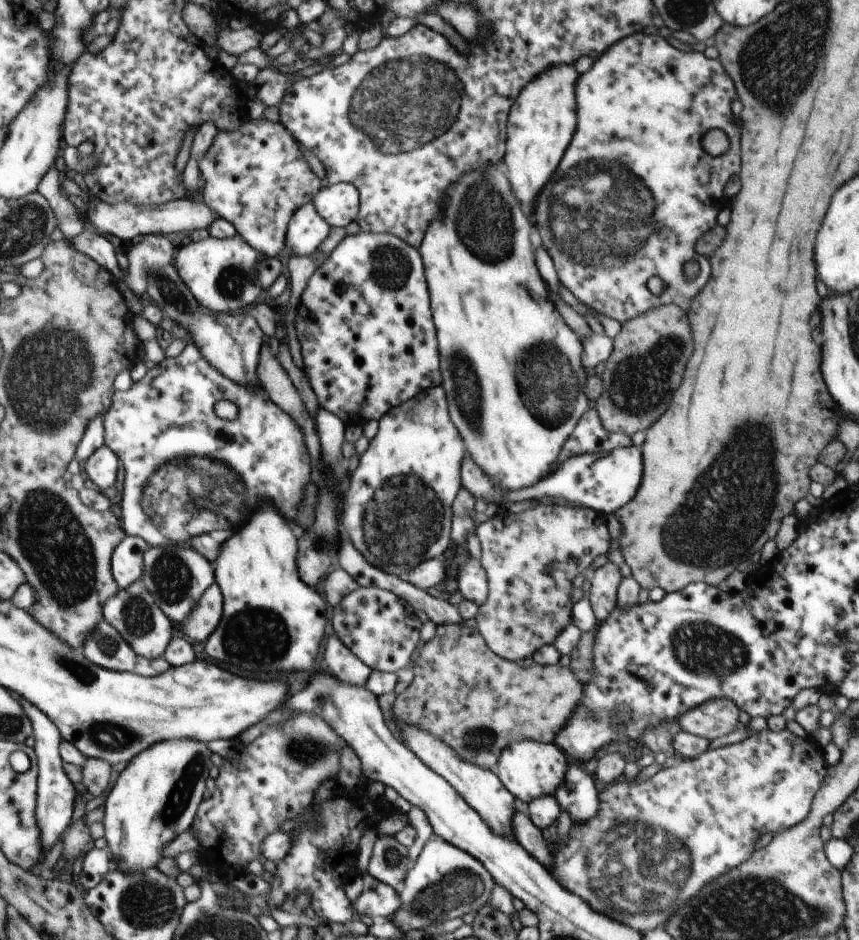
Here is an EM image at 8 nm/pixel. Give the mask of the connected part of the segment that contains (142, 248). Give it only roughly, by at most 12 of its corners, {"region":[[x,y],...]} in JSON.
{"region":[[146,235],[127,248],[124,283],[146,300],[148,270],[173,262],[165,235]]}

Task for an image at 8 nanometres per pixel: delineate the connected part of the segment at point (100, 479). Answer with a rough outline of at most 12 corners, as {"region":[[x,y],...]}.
{"region":[[105,444],[83,469],[100,490],[116,482],[119,455]]}

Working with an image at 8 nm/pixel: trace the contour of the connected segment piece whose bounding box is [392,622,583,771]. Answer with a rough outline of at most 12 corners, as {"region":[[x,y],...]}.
{"region":[[436,627],[393,704],[406,725],[494,770],[553,743],[583,685]]}

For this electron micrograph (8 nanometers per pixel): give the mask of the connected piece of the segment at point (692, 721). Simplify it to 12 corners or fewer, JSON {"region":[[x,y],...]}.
{"region":[[731,700],[685,712],[682,731],[711,741],[742,726]]}

